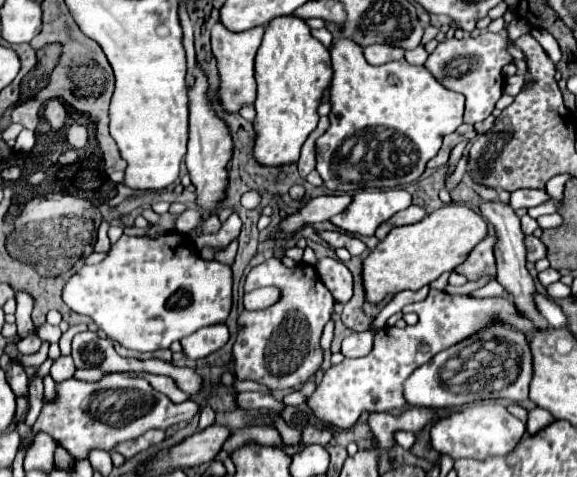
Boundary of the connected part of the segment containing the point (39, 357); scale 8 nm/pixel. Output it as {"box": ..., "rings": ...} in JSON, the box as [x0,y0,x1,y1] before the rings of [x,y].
{"box":[19,342,50,365],"rings":[[[43,342],[39,351],[32,355],[19,354],[19,360],[23,365],[40,365],[48,358],[48,349],[50,344]]]}

